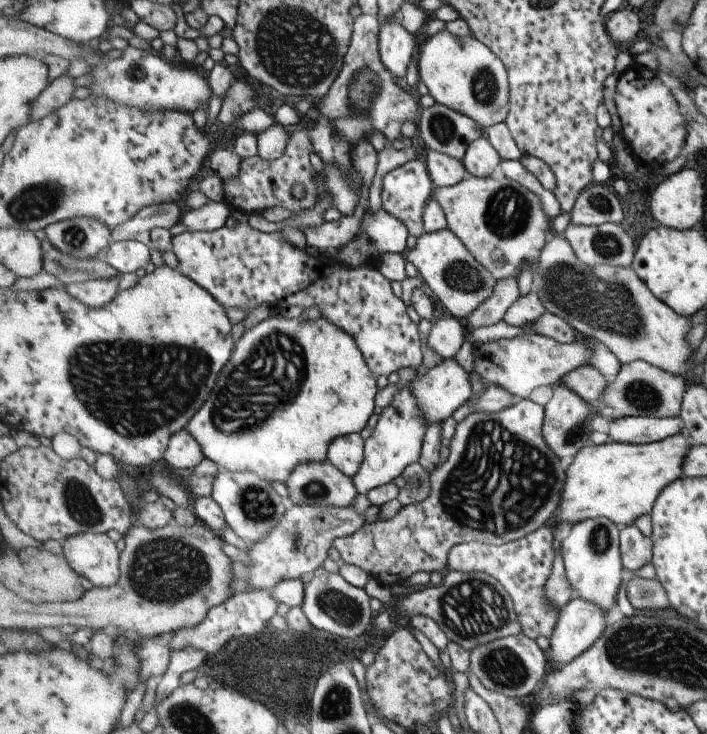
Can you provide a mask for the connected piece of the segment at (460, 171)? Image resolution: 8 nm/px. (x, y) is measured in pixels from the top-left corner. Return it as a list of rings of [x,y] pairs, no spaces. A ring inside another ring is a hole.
[[[428,151],[426,164],[436,186],[454,186],[460,184],[469,175],[461,160],[443,152]]]

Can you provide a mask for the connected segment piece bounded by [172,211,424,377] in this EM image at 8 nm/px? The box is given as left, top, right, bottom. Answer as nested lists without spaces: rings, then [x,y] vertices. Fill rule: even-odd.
[[[232,211],[233,216],[239,220],[239,226],[229,228],[222,227],[220,230],[211,232],[183,232],[172,238],[172,251],[179,260],[179,271],[192,280],[195,280],[203,288],[209,290],[219,304],[225,309],[241,308],[245,312],[267,304],[278,306],[283,311],[289,307],[311,308],[317,306],[327,318],[335,322],[335,326],[343,328],[343,332],[351,334],[355,342],[359,344],[363,356],[367,358],[371,372],[378,376],[389,376],[393,372],[399,372],[404,368],[419,368],[423,360],[421,344],[424,343],[423,335],[417,324],[413,324],[409,310],[401,298],[395,296],[391,288],[391,280],[383,276],[373,265],[359,268],[345,268],[332,259],[322,259],[322,256],[313,256],[307,249],[299,250],[283,238],[281,232],[259,232],[251,228],[248,215],[243,212]]]

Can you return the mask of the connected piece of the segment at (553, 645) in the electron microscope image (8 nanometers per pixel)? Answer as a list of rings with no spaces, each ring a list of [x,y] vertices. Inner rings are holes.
[[[574,598],[561,610],[559,622],[557,622],[555,632],[553,632],[553,636],[549,640],[550,646],[545,648],[549,651],[549,654],[546,655],[550,667],[565,667],[575,661],[601,638],[607,628],[607,614],[605,614],[603,608],[599,608],[595,602]]]

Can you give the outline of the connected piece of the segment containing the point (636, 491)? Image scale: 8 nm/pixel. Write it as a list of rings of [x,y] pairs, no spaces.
[[[683,434],[647,444],[619,443],[610,440],[600,446],[590,444],[584,447],[576,455],[576,458],[567,464],[563,500],[559,504],[559,510],[555,512],[552,525],[555,526],[563,522],[574,525],[583,522],[583,520],[595,518],[607,518],[615,524],[624,524],[625,526],[635,523],[639,516],[653,512],[659,494],[669,484],[673,484],[675,480],[683,477],[683,464],[685,464],[689,450],[691,450],[691,444]]]

